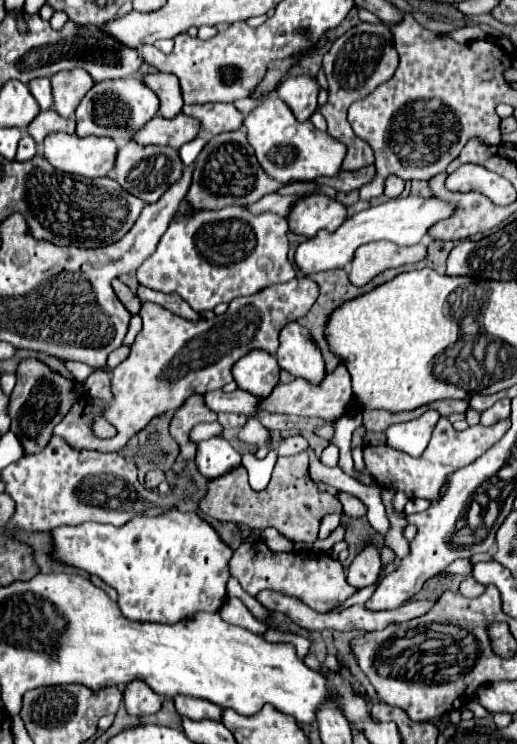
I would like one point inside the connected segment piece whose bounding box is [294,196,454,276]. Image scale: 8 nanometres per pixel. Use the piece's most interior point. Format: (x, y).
(404, 221)

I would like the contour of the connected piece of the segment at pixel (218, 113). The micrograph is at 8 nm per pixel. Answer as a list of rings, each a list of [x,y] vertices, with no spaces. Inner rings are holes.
[[[196,104],[184,106],[184,112],[198,118],[202,128],[210,134],[238,130],[244,122],[242,112],[234,104]]]

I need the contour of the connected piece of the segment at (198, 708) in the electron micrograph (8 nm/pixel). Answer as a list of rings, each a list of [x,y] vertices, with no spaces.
[[[180,696],[174,700],[174,704],[180,716],[192,718],[192,720],[214,720],[214,722],[222,720],[222,708],[214,706],[212,702],[204,702],[202,698]]]

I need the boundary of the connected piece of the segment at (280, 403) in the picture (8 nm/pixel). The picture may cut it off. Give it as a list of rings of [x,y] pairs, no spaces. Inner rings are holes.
[[[340,364],[336,372],[326,374],[324,382],[320,386],[312,386],[302,378],[296,378],[290,384],[278,384],[270,396],[260,400],[260,410],[270,414],[296,414],[296,416],[320,416],[326,420],[336,422],[346,410],[354,404],[352,388],[350,388],[350,376],[348,370]]]

